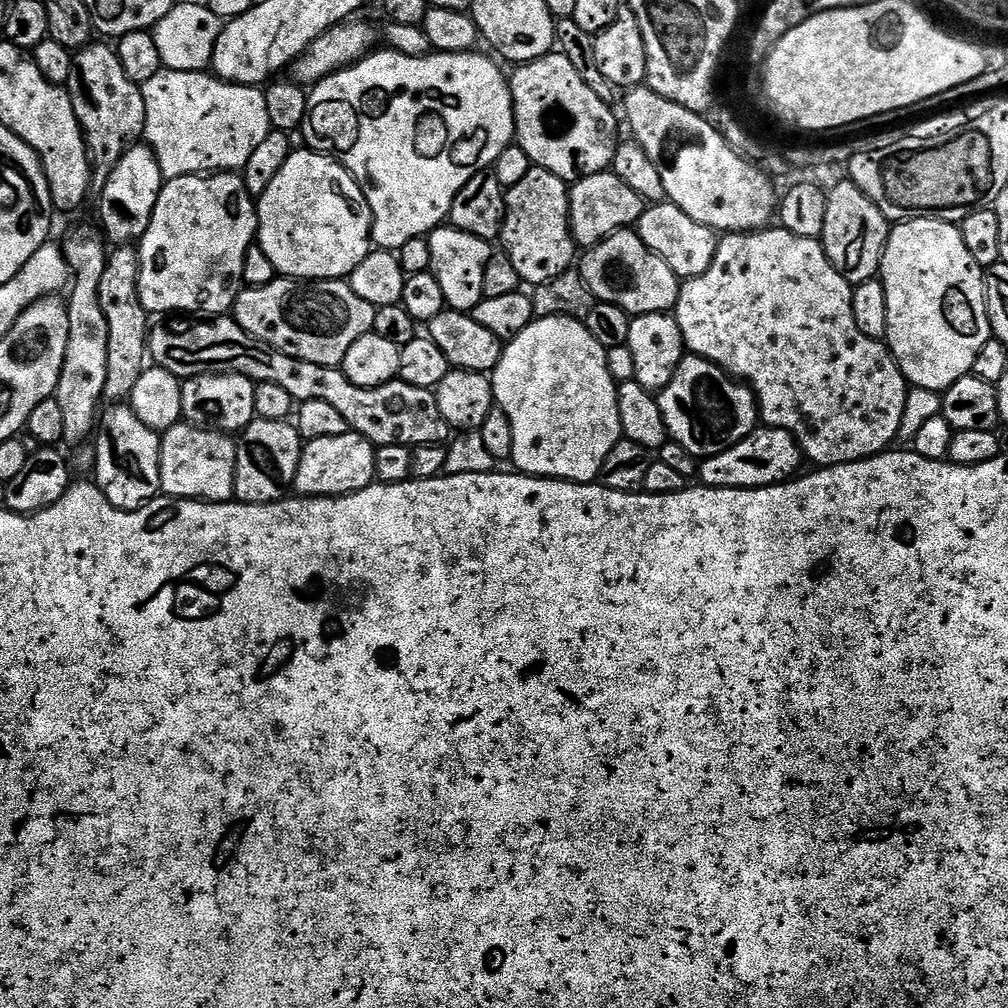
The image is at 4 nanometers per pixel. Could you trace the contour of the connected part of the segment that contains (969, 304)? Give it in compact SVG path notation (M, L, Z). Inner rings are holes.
M920 214L897 223L889 231L878 273L878 279L884 283L886 290L886 343L892 357L898 362L911 387L941 394L973 371L980 351L988 340L993 339L988 321L988 300L984 296L985 269L980 268L970 255L970 250L966 250L959 227L944 220L947 219Z

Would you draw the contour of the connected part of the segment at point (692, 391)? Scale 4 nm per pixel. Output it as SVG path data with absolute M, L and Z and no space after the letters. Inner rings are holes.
M685 355L684 361L674 370L674 378L658 393L662 418L668 427L669 437L675 443L681 444L688 453L697 458L722 454L742 442L756 431L758 427L758 405L756 394L747 383L737 382L724 369L711 364L701 356Z

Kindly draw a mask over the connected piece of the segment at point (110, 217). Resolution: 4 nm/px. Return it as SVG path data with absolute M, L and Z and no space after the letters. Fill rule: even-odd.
M135 144L126 150L126 154L122 154L118 166L114 166L114 170L108 175L108 181L98 192L101 224L99 227L109 245L128 246L139 241L150 226L154 206L158 202L165 183L156 156L149 146Z

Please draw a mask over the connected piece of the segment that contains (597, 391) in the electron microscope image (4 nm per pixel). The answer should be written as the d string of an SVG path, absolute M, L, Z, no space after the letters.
M542 316L503 345L498 366L490 374L492 399L510 418L514 430L511 463L515 471L526 476L569 480L575 484L599 481L600 471L610 458L610 450L623 437L622 418L618 414L618 381L610 374L608 354L590 334L582 320L569 316Z

